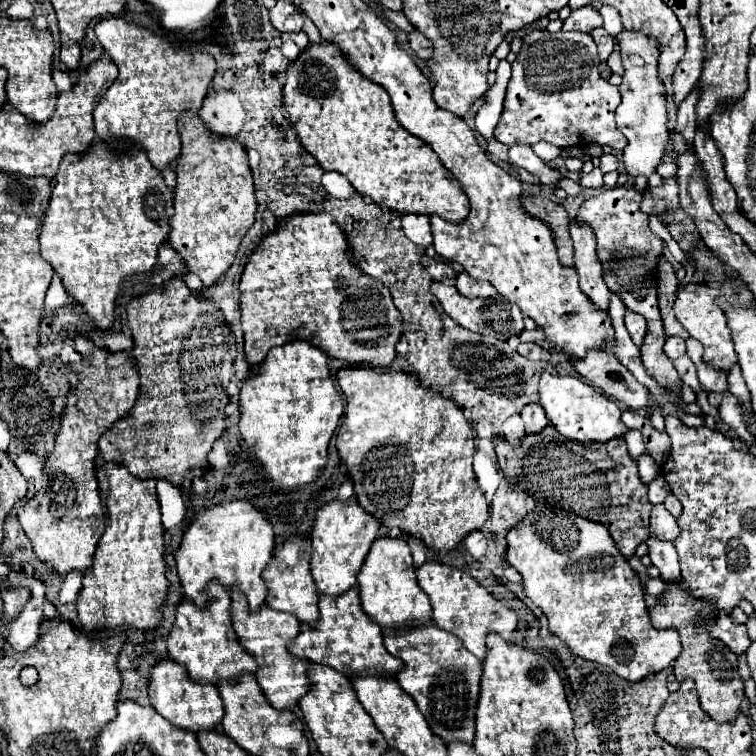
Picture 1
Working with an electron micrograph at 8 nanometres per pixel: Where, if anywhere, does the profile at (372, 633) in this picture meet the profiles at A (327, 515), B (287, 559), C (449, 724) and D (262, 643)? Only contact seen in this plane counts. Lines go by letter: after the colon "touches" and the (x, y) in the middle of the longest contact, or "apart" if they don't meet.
A: touches (339, 594)
B: touches (318, 616)
C: touches (392, 654)
D: touches (290, 651)

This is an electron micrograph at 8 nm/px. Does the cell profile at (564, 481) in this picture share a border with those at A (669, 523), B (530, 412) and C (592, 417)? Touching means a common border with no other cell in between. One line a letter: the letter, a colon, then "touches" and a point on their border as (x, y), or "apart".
A: touches (649, 519)
B: touches (538, 431)
C: touches (579, 440)

